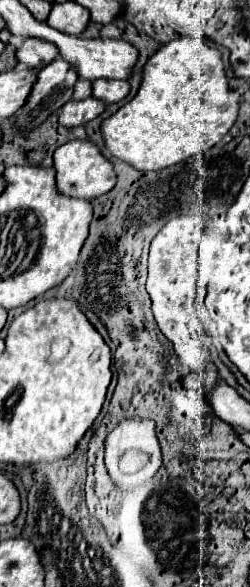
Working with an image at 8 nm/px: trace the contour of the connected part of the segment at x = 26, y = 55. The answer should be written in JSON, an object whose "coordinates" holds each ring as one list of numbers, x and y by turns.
{"coordinates":[[26,38,24,44,18,48,16,58,18,62,26,64,28,68,44,68,58,56,58,48,48,42,48,40,38,40,38,38]]}

